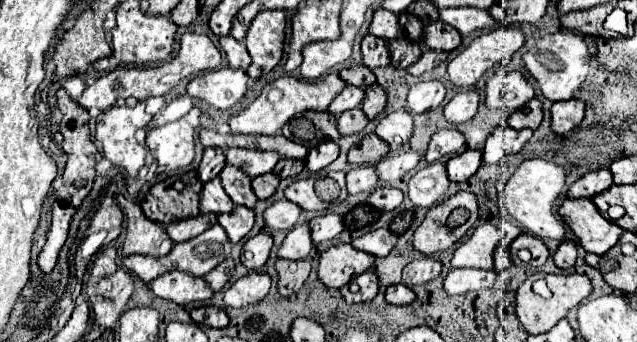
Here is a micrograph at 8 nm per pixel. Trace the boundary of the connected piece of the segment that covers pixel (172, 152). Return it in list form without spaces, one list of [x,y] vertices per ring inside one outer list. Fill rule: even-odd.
[[[193,106],[183,118],[147,132],[145,144],[157,166],[175,170],[187,168],[193,162],[193,134],[199,126],[199,114],[201,110]]]

